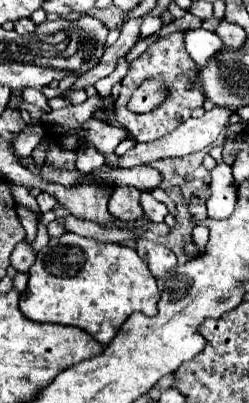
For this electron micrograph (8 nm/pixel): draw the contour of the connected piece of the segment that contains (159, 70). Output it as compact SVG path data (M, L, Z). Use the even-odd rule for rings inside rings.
M175 32L175 34L159 38L153 46L149 46L149 50L143 56L139 56L137 60L133 60L129 64L129 72L121 80L119 98L115 102L115 120L123 128L127 128L137 142L151 142L155 138L161 138L161 136L173 132L183 120L187 120L191 116L191 112L195 108L201 108L203 100L205 100L199 84L191 86L191 80L195 80L195 72L193 70L195 70L195 64L193 64L191 56L185 50L183 32ZM153 76L161 76L163 80L167 80L167 98L165 98L165 102L159 104L151 114L133 114L133 112L129 112L127 103L134 90L146 79Z

